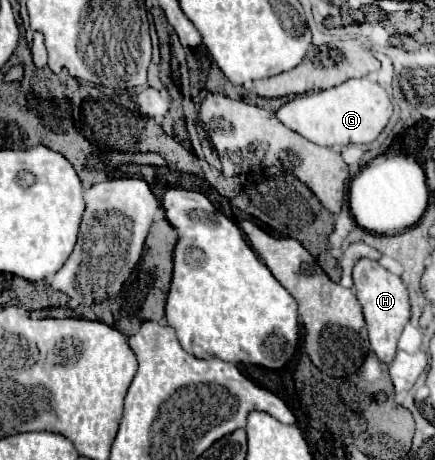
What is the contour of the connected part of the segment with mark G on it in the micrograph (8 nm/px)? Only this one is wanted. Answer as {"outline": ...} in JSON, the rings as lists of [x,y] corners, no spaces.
{"outline":[[[350,78],[334,88],[298,94],[276,112],[278,120],[306,140],[320,146],[368,144],[384,130],[392,116],[392,102],[386,90],[368,78]]]}

